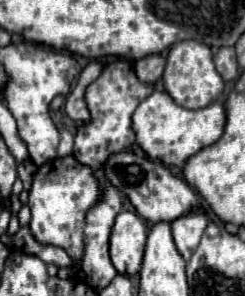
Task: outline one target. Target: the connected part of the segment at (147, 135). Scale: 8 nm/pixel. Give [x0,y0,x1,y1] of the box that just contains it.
[132,91,226,167]

